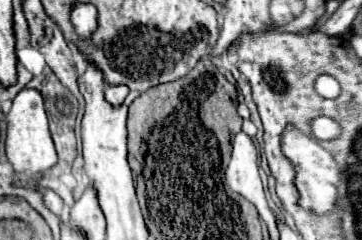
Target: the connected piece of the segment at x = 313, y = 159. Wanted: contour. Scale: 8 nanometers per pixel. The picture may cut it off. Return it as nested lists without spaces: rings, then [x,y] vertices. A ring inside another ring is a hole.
[[[287,124],[281,134],[281,154],[295,166],[295,188],[297,188],[297,204],[313,212],[317,216],[331,214],[337,206],[337,184],[339,184],[339,168],[333,156],[311,136],[307,136],[297,126]]]

